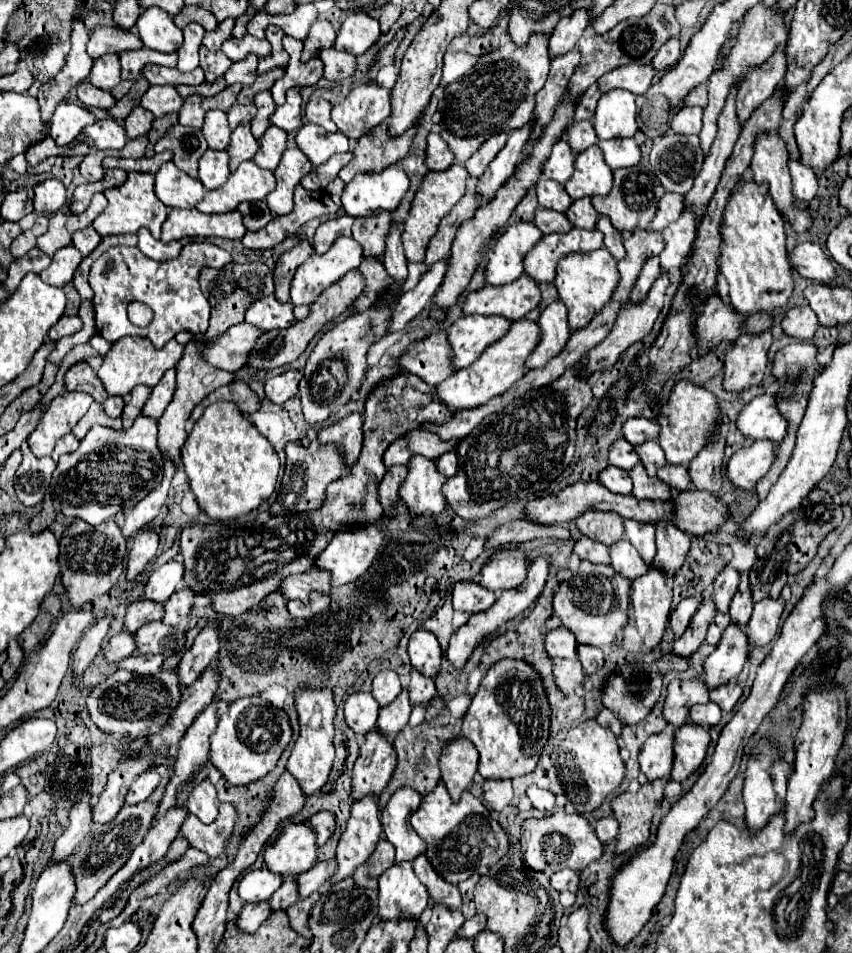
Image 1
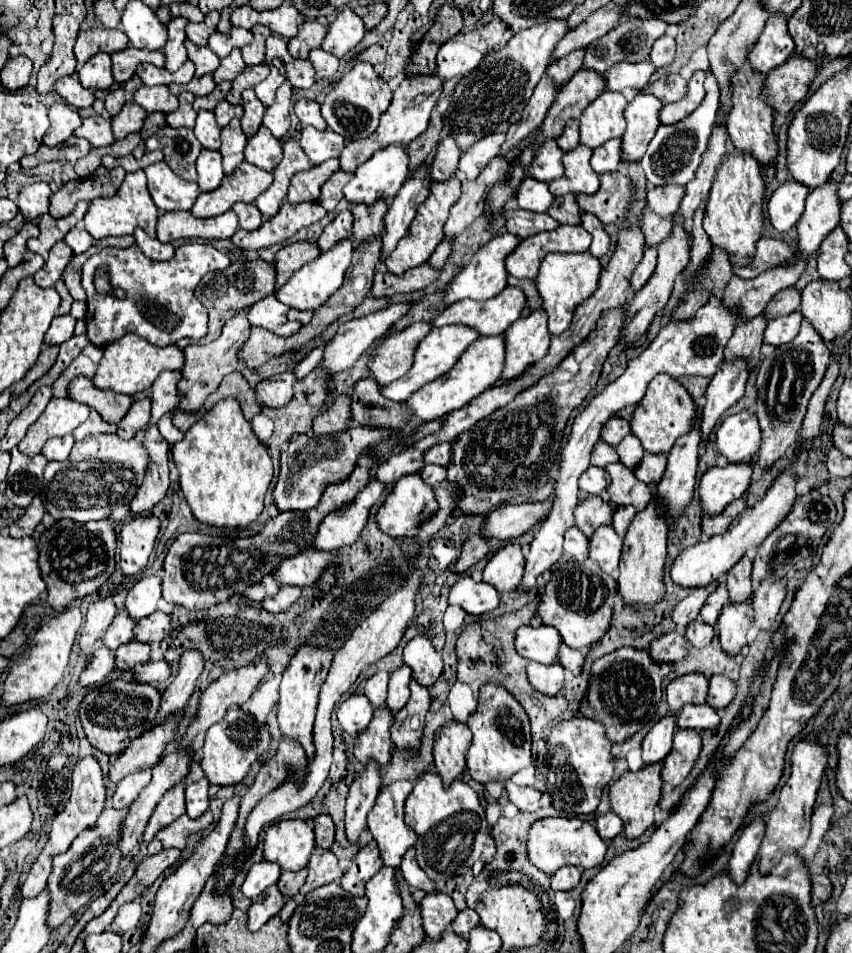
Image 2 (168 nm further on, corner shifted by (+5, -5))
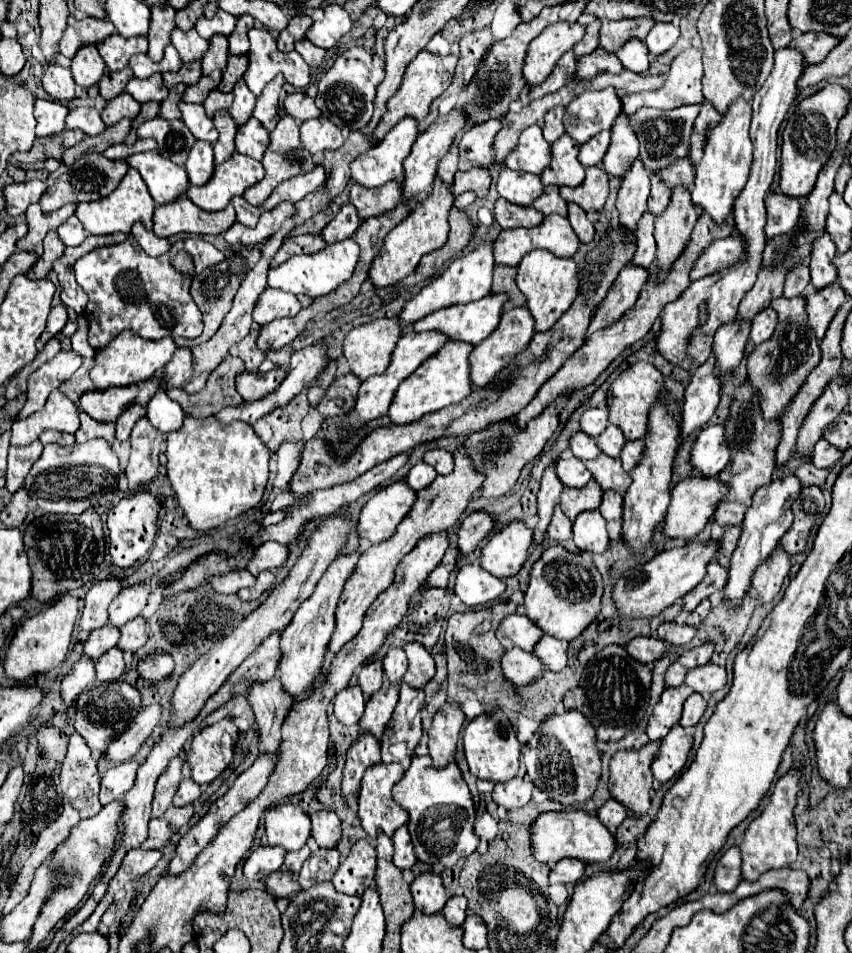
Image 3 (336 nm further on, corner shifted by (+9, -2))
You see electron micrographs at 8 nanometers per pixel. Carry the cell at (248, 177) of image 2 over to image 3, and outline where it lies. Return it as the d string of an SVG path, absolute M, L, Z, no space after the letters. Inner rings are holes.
M235 152L227 162L215 166L215 172L207 184L189 186L187 198L199 208L215 212L227 208L233 196L243 194L259 180L263 180L261 162Z

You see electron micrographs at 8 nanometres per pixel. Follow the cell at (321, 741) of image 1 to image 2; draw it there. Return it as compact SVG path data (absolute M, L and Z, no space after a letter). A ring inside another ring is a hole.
M301 645L295 655L291 657L289 665L283 671L283 679L279 685L279 705L277 705L277 721L281 727L281 733L289 739L295 739L303 745L307 757L311 757L311 723L315 721L315 707L317 707L317 695L319 687L323 685L323 679L327 677L327 671L331 667L335 651L333 649L321 649L315 645Z

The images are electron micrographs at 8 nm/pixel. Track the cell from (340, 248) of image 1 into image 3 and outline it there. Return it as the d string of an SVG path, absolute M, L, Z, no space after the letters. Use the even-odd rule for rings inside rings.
M347 238L343 242L327 244L323 250L317 254L303 254L303 256L293 256L287 262L283 262L279 268L269 270L269 286L279 288L291 294L305 294L309 298L319 298L329 292L333 292L337 286L341 286L345 280L351 278L355 264L359 258L359 246L353 238Z

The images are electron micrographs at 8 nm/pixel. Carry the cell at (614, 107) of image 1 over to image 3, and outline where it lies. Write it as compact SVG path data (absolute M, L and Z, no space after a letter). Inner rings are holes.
M605 88L599 92L583 92L567 106L563 118L565 132L573 140L583 144L601 130L611 130L621 110L621 98L613 88Z

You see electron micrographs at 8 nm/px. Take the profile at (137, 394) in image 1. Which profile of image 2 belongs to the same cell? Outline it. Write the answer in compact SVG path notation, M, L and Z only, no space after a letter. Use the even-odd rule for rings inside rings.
M141 395L133 403L131 411L127 411L127 415L117 423L117 435L121 439L133 439L141 429L149 425L149 419L151 419L151 401L147 395Z

